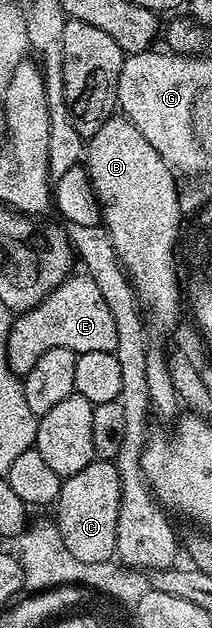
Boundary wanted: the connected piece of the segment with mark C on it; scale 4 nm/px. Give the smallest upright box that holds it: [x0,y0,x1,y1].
[54,458,120,563]

